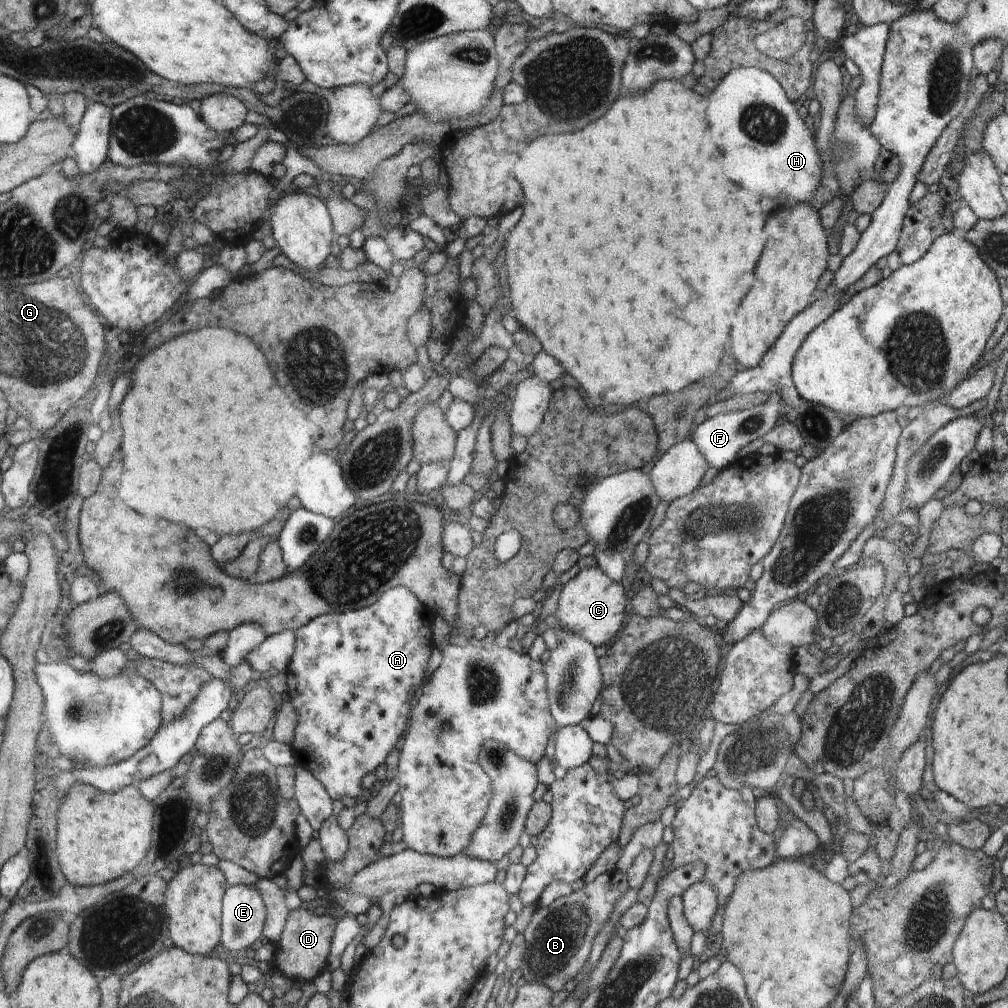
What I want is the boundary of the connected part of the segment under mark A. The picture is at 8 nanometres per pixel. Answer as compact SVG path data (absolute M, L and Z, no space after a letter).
M397 586L389 588L384 592L382 598L371 604L370 606L348 611L345 613L332 613L327 615L317 616L310 623L305 624L295 631L296 644L295 652L291 656L291 662L285 671L287 696L293 704L293 707L298 713L297 725L295 728L295 737L291 742L292 754L297 760L297 764L309 770L324 786L326 792L331 796L331 799L338 800L342 796L352 796L356 798L356 794L360 794L362 790L362 778L370 772L374 772L390 754L390 750L396 746L400 734L406 728L408 722L408 714L412 710L412 699L416 699L418 686L422 684L424 676L426 676L426 668L428 668L428 660L432 654L432 621L434 613L419 600L419 597L411 591L411 589Z

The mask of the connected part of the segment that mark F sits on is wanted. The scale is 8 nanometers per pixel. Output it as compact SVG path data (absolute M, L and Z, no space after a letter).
M770 393L769 398L755 407L744 409L743 411L718 413L716 416L702 418L694 428L692 438L699 445L699 449L704 453L708 464L722 471L726 466L730 466L746 444L756 440L770 432L778 426L778 412L780 412L780 399L778 393Z

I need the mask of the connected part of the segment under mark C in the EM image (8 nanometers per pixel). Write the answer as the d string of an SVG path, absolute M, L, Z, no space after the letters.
M598 565L580 569L578 574L568 581L559 595L556 628L568 629L580 633L595 647L608 646L624 622L626 612L626 590L622 582L612 580Z

